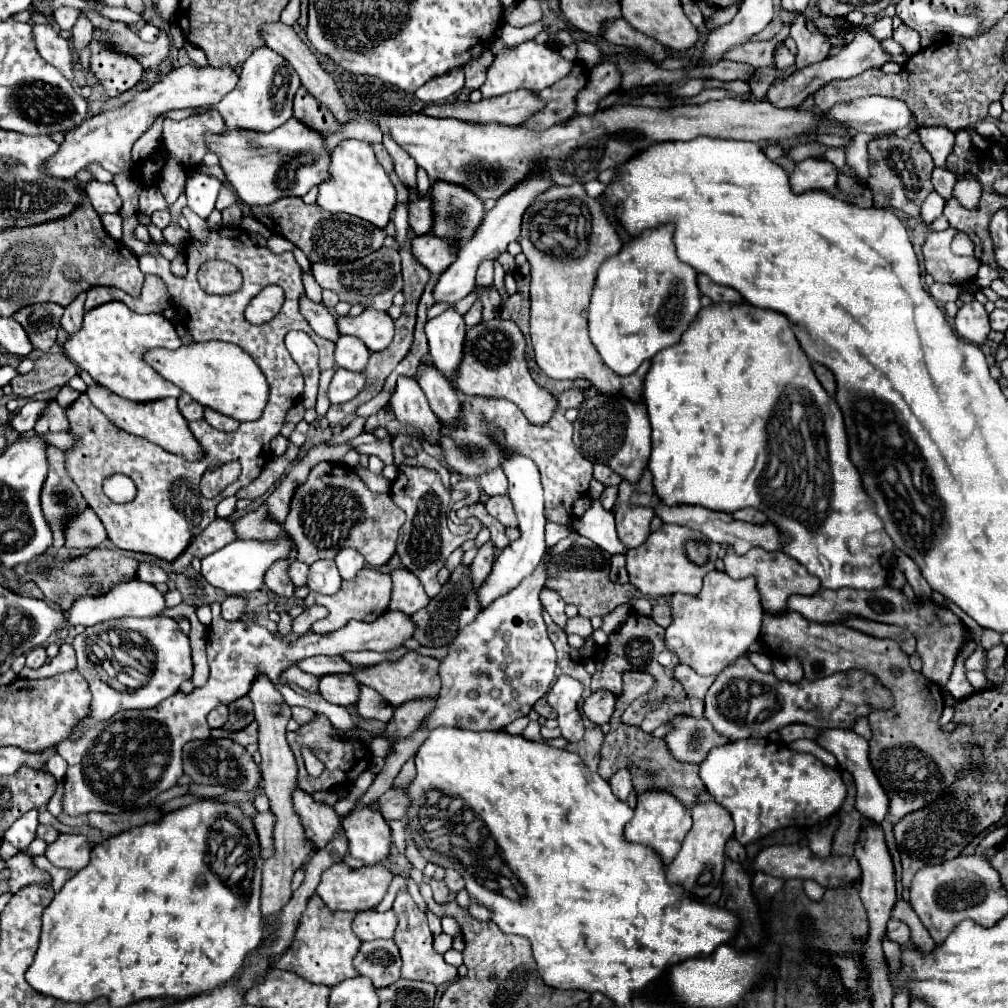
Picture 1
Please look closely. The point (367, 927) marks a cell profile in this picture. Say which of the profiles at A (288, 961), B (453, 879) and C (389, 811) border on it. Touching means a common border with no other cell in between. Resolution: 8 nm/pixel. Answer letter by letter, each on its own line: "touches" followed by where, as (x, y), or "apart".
A: touches (353, 930)
B: apart
C: apart

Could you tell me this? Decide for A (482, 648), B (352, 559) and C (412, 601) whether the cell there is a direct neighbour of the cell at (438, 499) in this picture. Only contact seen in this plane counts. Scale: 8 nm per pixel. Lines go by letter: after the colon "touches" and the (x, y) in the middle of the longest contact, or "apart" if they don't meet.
A: apart
B: apart
C: touches (420, 582)

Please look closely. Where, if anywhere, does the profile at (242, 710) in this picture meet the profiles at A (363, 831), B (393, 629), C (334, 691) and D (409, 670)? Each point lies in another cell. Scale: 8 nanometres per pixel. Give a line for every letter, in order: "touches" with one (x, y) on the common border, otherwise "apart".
A: apart
B: touches (237, 699)
C: apart
D: apart

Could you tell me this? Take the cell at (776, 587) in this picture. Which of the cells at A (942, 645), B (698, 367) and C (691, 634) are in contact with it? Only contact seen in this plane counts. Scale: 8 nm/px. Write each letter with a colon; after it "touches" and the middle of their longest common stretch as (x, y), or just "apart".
A: touches (801, 595)
B: touches (803, 567)
C: touches (756, 586)

